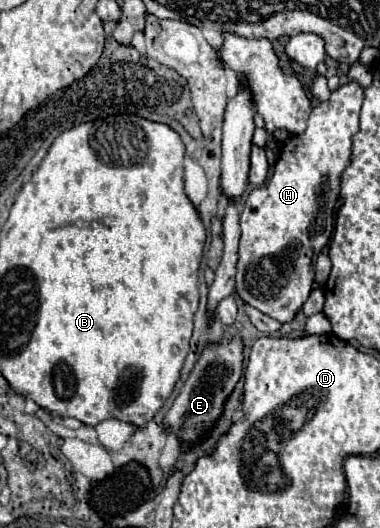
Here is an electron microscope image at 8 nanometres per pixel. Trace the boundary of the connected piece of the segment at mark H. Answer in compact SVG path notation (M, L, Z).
M350 81L342 85L338 91L330 95L328 101L322 101L312 109L308 117L308 127L302 135L290 137L278 153L278 161L274 165L274 175L262 187L256 187L248 199L244 201L240 213L240 249L238 249L238 273L236 273L236 293L240 299L254 309L270 315L280 323L288 323L296 317L296 313L306 303L312 293L314 273L316 273L316 257L330 243L334 231L334 213L336 203L340 199L342 173L346 165L350 165L352 153L352 135L358 133L360 125L360 109L362 109L364 89Z

